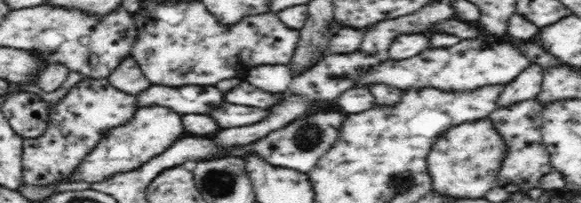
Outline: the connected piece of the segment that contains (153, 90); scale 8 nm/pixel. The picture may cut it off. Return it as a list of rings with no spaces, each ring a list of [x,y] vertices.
[[[152,85],[138,94],[138,108],[147,108],[151,104],[167,106],[179,114],[211,114],[217,106],[225,102],[223,92],[215,86],[169,86]]]

